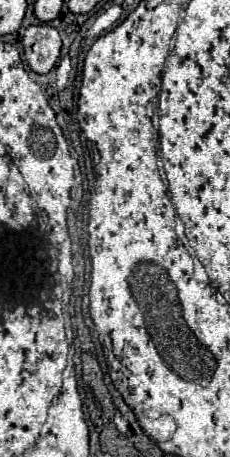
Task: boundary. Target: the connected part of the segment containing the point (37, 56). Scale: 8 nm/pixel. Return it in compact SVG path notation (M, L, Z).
M30 25L22 37L24 57L32 71L48 73L60 57L60 33L50 25Z

